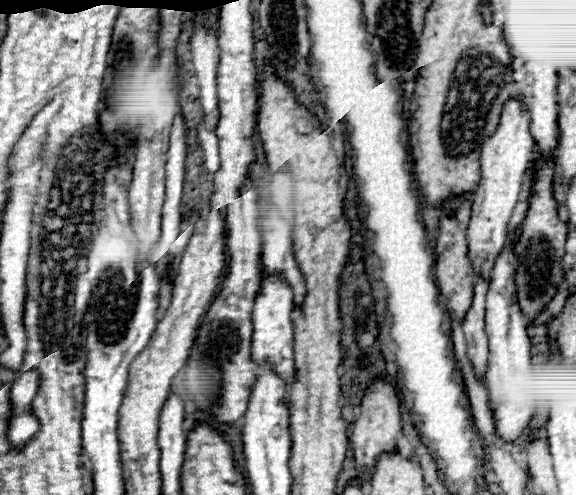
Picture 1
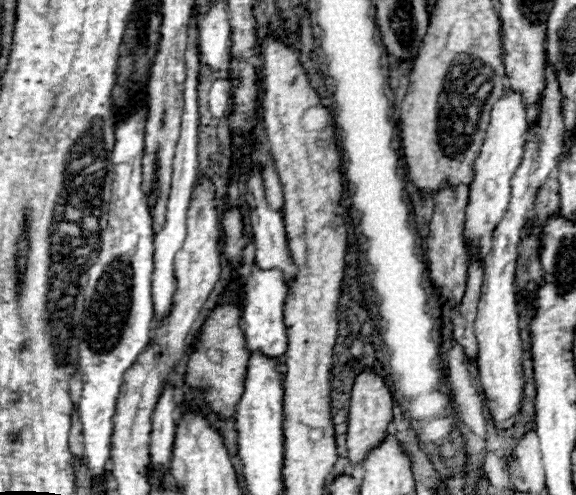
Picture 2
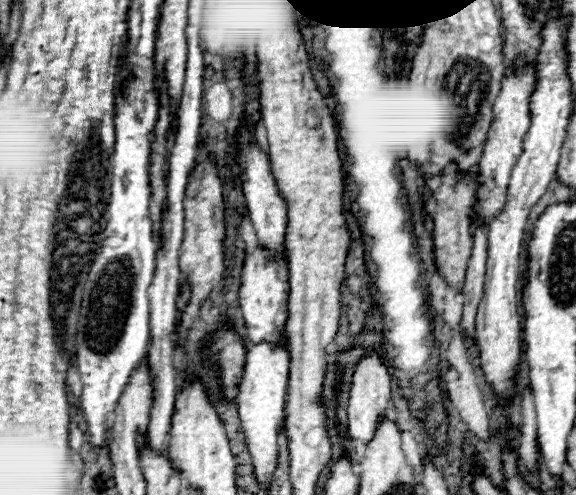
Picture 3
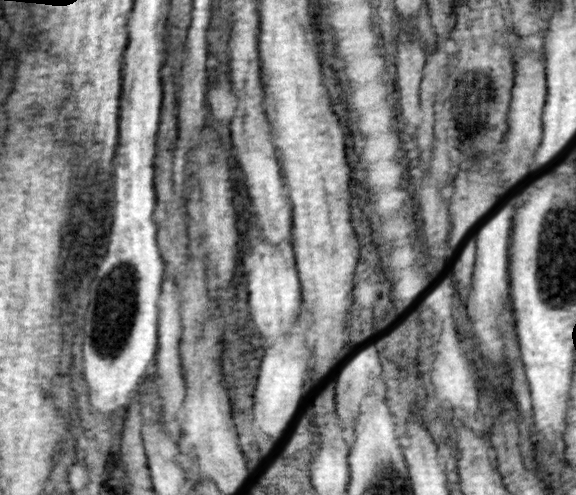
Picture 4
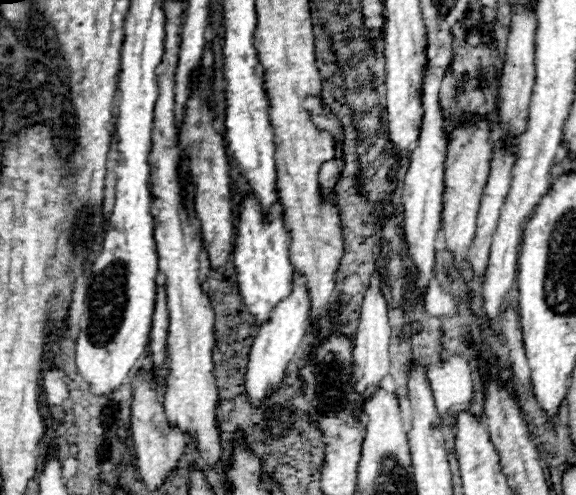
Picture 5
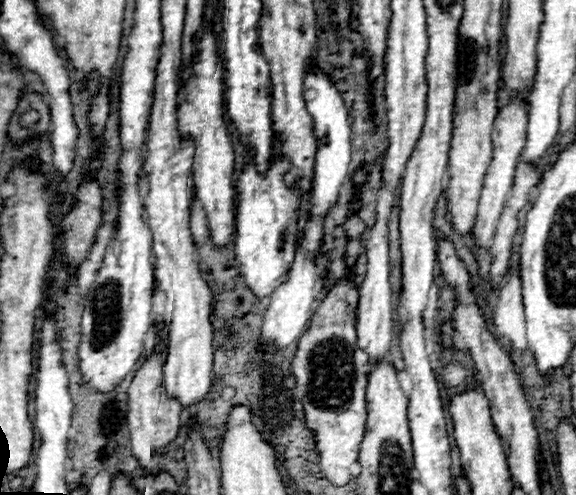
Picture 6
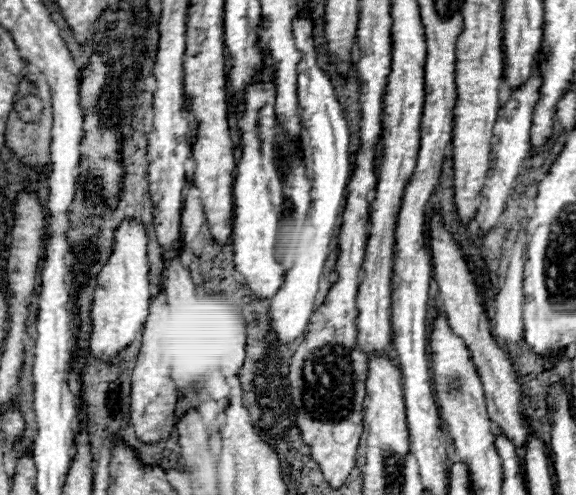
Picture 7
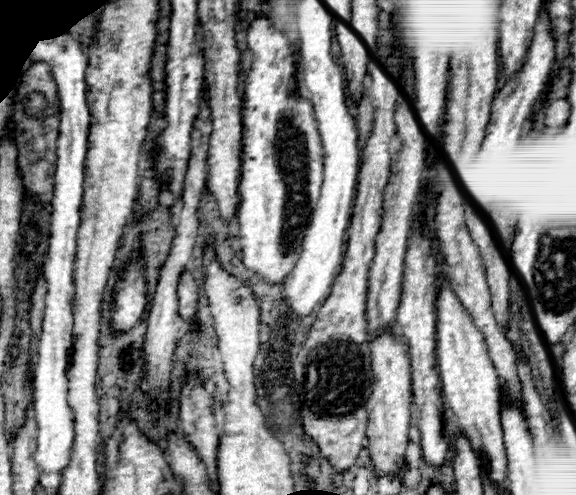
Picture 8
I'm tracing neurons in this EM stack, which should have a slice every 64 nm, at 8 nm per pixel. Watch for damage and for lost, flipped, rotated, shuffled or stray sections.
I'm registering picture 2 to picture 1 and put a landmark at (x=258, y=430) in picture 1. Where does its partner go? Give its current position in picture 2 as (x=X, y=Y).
(x=250, y=436)

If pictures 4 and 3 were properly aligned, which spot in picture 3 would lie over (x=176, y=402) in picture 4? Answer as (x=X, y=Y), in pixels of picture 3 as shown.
(x=166, y=393)

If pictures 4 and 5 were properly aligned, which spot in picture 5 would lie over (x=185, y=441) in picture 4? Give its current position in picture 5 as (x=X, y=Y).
(x=173, y=431)

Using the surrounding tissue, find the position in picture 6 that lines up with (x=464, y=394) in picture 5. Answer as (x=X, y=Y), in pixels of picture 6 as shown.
(x=465, y=384)

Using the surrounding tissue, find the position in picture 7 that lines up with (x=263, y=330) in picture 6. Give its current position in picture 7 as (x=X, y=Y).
(x=262, y=340)

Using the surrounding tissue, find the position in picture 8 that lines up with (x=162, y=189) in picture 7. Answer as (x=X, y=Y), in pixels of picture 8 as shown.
(x=169, y=185)

